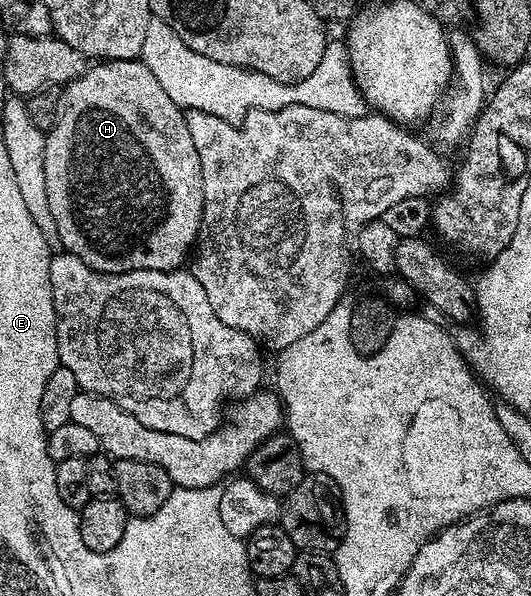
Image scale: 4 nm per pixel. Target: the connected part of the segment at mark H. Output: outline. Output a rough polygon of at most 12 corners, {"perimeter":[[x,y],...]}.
{"perimeter":[[141,59],[65,86],[46,133],[58,245],[181,270],[204,179]]}

